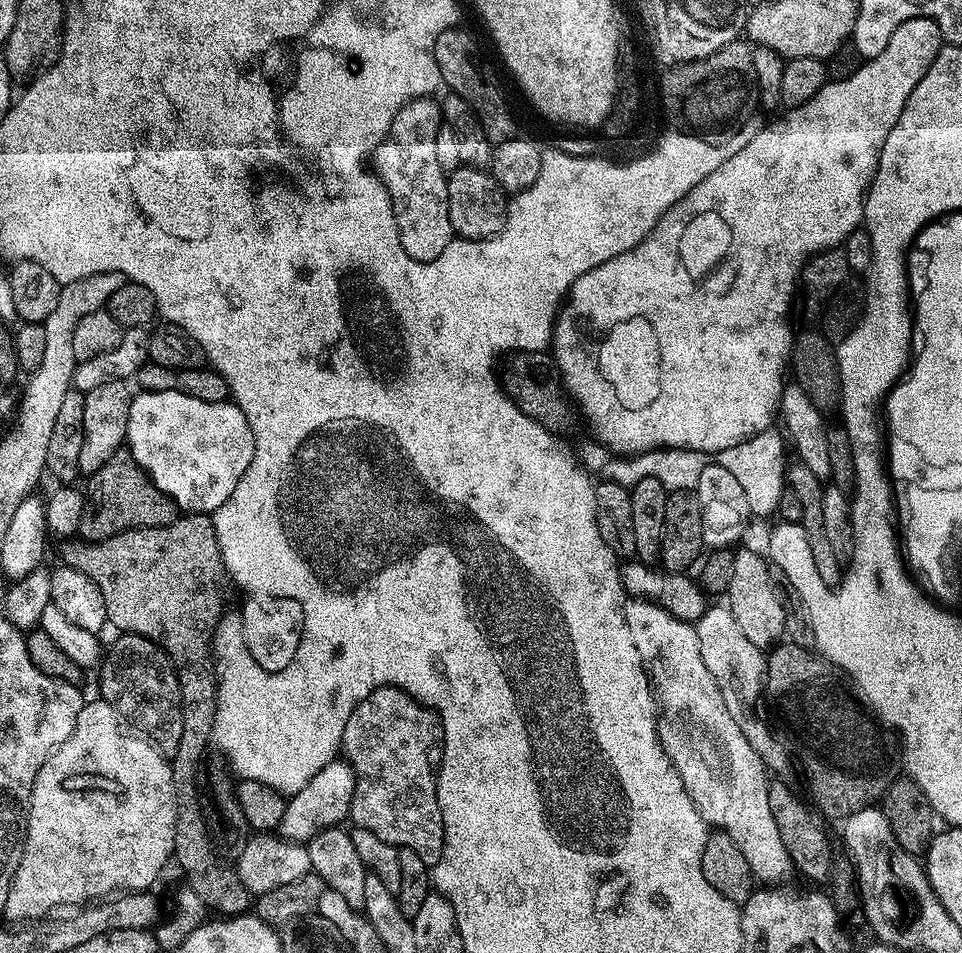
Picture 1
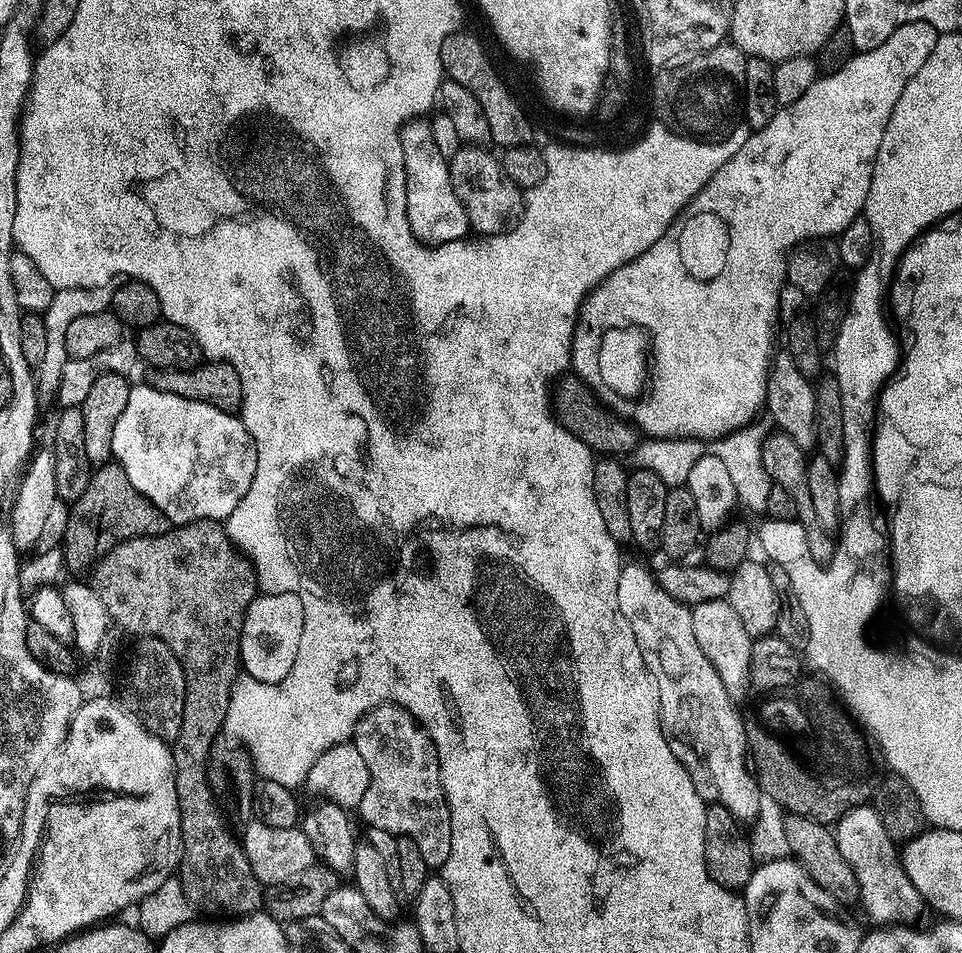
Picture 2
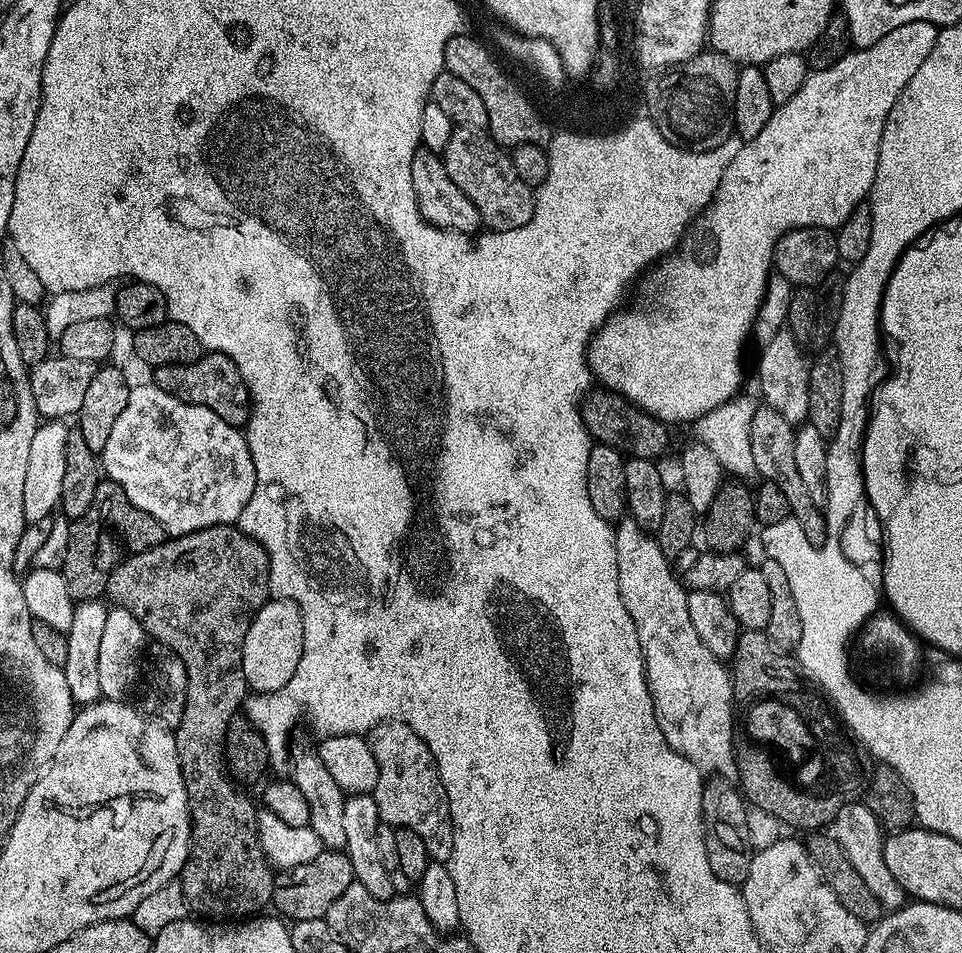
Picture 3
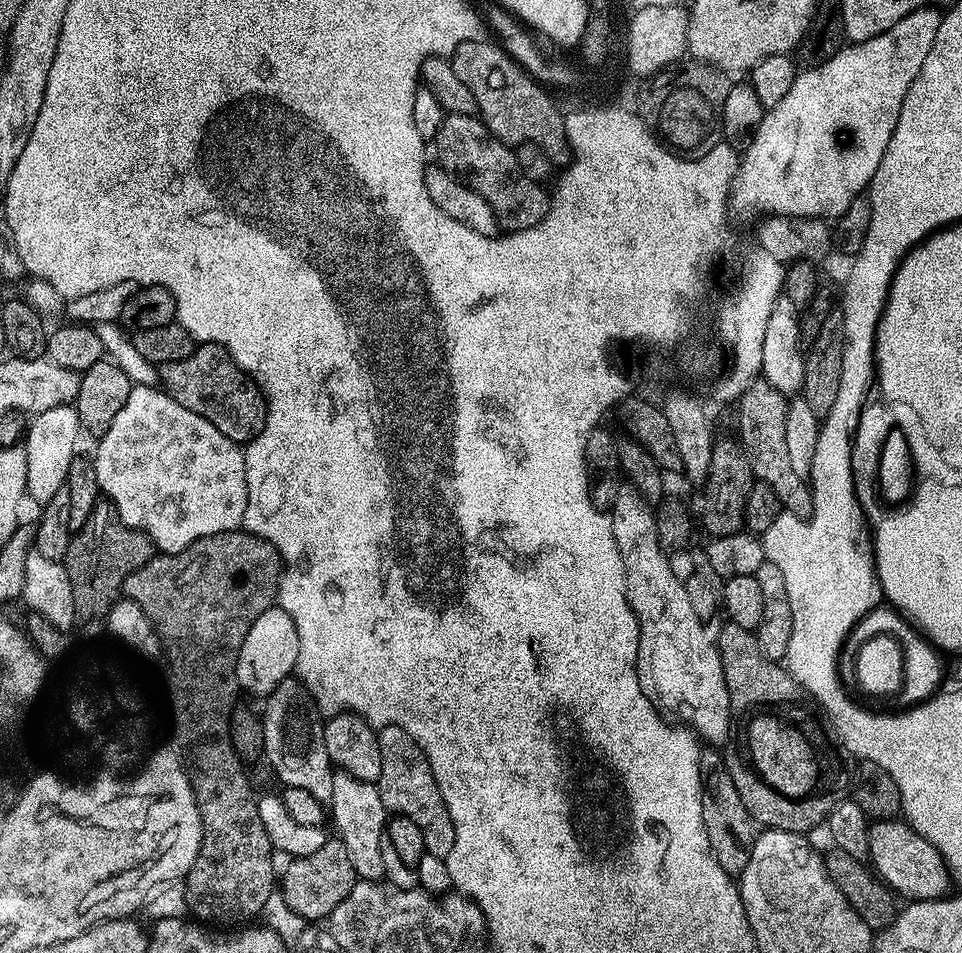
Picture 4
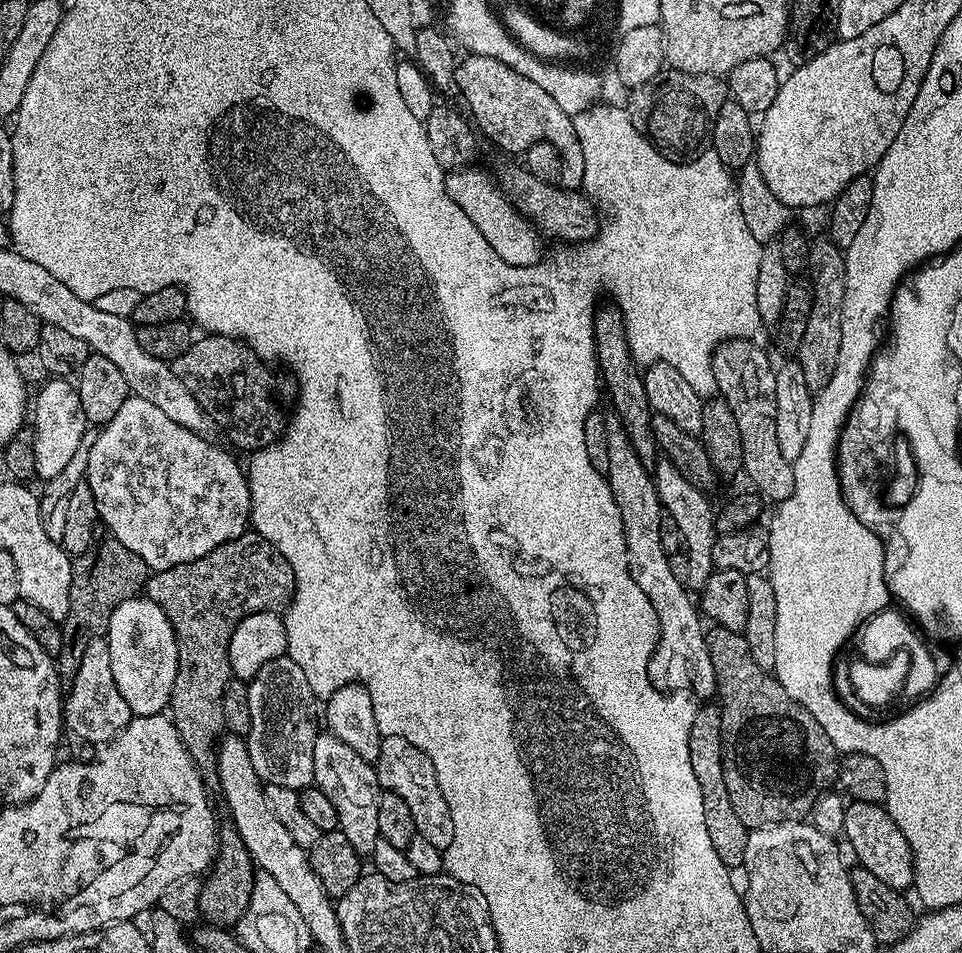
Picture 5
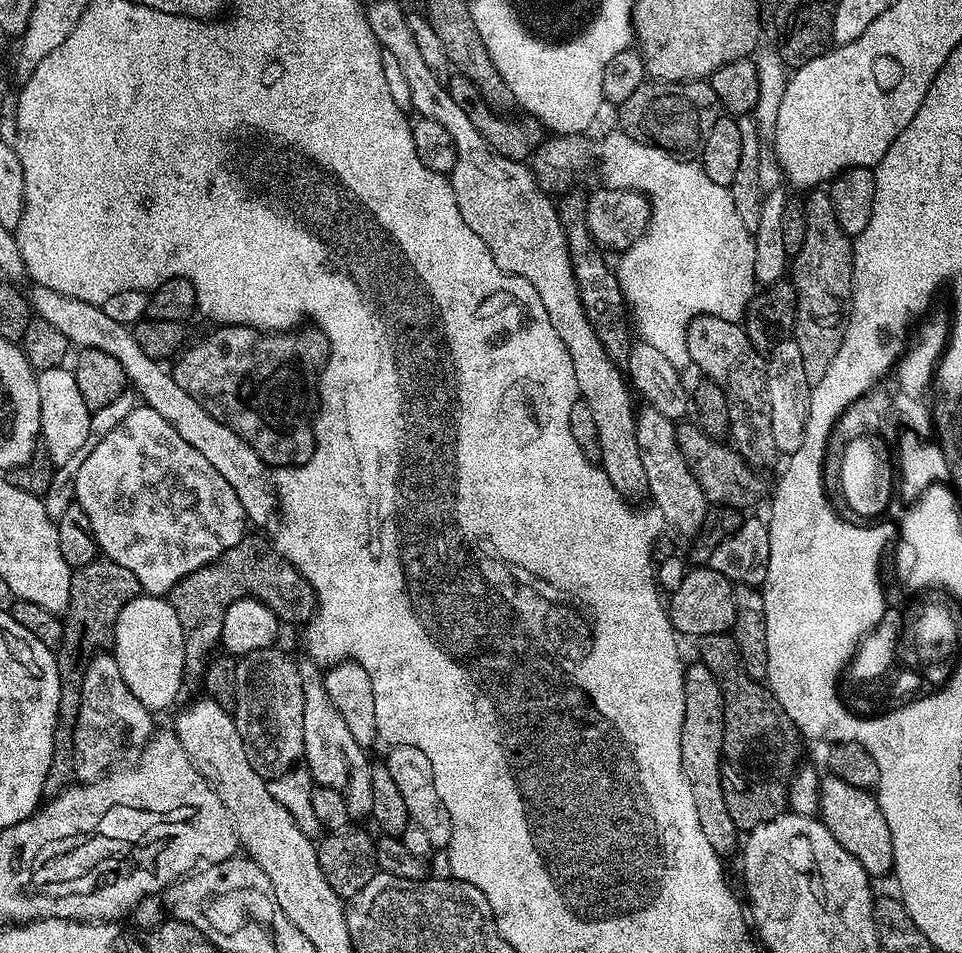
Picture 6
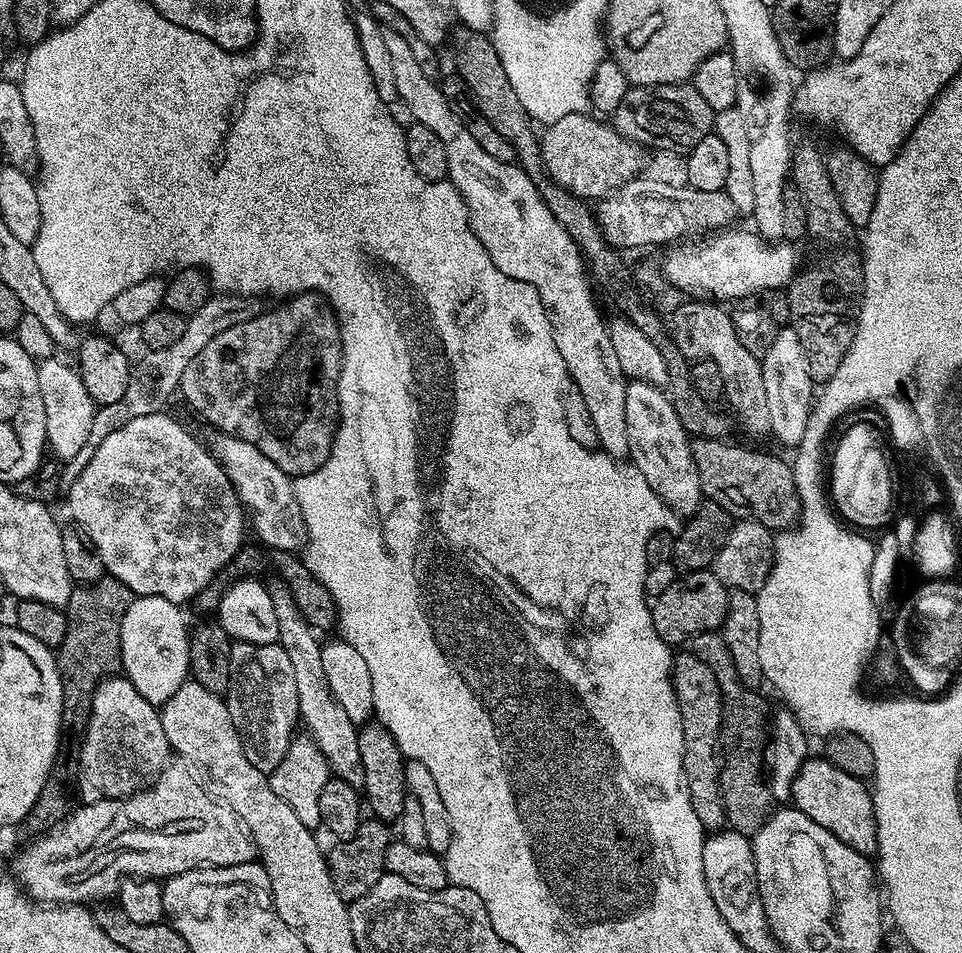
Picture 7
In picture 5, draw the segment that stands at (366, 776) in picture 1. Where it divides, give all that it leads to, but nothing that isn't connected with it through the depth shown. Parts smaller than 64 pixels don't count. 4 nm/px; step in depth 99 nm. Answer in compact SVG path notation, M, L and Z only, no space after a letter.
M385 736L380 741L378 758L374 761L376 777L381 789L398 794L406 806L410 806L410 818L414 818L417 836L426 838L433 846L442 850L454 842L454 818L450 818L450 806L438 790L438 778L434 766L418 746L406 742L401 736Z

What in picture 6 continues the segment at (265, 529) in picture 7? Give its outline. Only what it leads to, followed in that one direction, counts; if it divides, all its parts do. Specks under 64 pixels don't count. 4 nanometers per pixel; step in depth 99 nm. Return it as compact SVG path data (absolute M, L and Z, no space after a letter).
M36 284L33 289L30 292L30 303L33 313L39 319L62 330L69 342L73 345L80 344L81 349L93 348L106 350L106 354L114 354L139 399L147 407L162 414L162 418L166 418L166 422L170 422L170 426L174 426L174 430L178 430L178 434L182 434L182 438L186 438L186 442L190 442L190 446L194 446L194 450L198 450L198 454L202 454L202 458L206 458L206 462L210 462L210 466L214 466L214 470L218 470L218 474L222 474L222 478L226 478L230 486L234 486L234 494L238 494L238 502L242 502L245 517L256 524L271 522L272 515L277 515L278 501L263 458L245 440L238 438L238 434L234 434L230 426L218 422L218 418L214 418L203 406L194 402L194 398L190 398L190 394L186 394L186 390L182 390L182 386L174 382L171 371L161 361L150 358L150 354L146 354L142 346L138 346L129 325L112 321L104 313L103 307L63 296L41 284Z

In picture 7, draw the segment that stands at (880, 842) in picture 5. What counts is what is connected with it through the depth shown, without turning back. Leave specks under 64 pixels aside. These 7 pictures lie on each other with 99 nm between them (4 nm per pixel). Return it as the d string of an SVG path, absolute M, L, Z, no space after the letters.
M808 758L793 778L790 800L796 803L797 813L810 817L818 822L818 826L830 830L830 834L846 842L846 846L867 857L875 853L878 846L876 811L872 805L872 792L865 781L846 774L846 770L838 770L838 766L826 758Z

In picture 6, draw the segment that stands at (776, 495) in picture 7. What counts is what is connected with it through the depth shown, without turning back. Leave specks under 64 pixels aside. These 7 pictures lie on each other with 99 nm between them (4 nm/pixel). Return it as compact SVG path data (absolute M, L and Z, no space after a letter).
M688 423L676 424L678 450L682 450L682 458L686 458L694 478L698 478L698 486L702 486L704 497L712 504L724 504L741 510L747 510L751 504L758 503L768 488L767 482L760 477L763 475L737 454L731 443L707 436L699 423Z

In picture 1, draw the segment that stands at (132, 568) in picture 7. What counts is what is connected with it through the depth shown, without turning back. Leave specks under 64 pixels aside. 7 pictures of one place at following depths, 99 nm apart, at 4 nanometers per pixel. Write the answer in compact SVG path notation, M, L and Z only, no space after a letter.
M146 391L133 395L126 448L152 477L156 488L167 494L184 514L215 514L226 498L234 494L234 486L238 486L246 470L252 467L256 449L252 441L250 420L234 402L202 402L202 398L181 392Z

